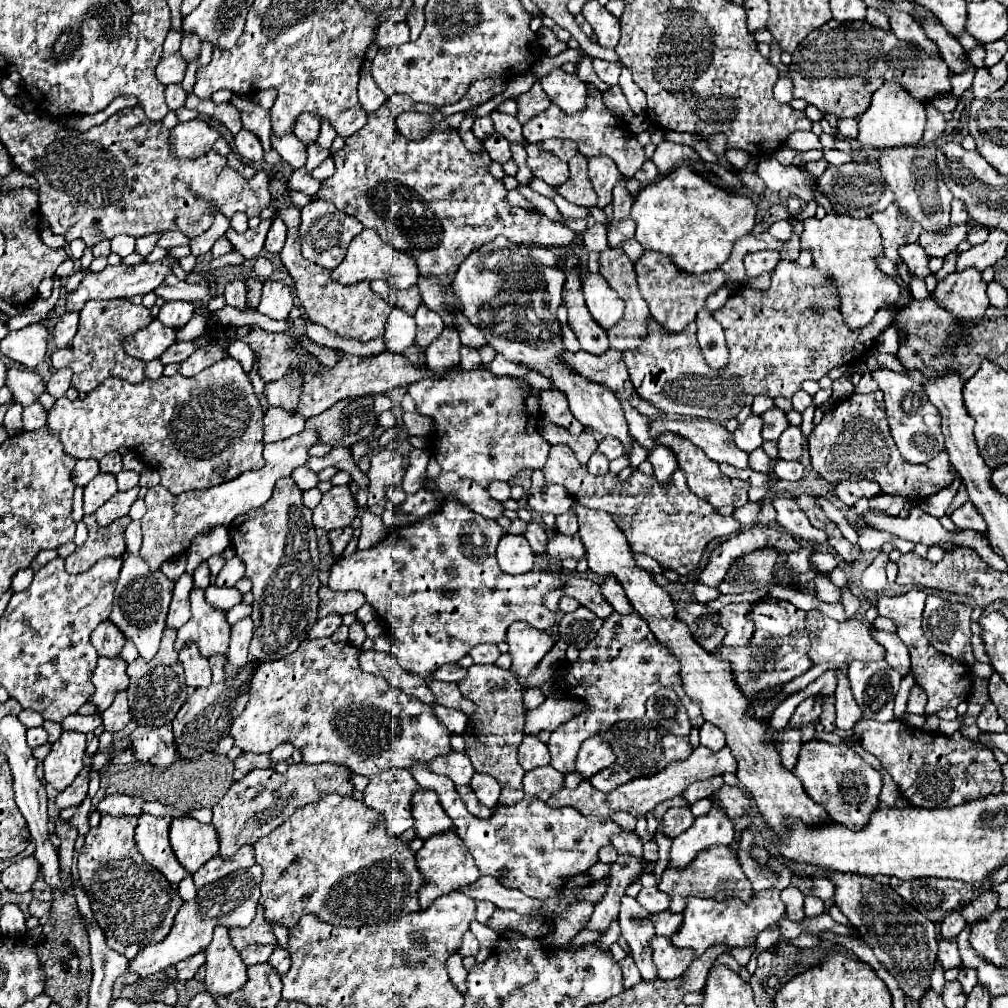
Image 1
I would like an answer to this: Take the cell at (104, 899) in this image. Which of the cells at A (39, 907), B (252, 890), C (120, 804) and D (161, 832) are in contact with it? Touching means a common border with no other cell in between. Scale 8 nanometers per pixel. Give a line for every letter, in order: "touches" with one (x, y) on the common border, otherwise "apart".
A: apart
B: touches (164, 937)
C: touches (120, 816)
D: touches (149, 862)

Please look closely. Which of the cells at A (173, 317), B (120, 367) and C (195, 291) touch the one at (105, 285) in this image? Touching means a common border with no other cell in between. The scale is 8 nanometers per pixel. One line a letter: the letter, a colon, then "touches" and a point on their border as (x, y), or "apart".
A: apart
B: touches (102, 300)
C: touches (161, 280)

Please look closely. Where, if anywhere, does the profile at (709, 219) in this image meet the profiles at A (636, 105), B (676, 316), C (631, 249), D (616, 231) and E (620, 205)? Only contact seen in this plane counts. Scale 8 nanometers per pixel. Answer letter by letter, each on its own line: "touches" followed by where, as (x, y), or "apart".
A: apart
B: touches (676, 265)
C: touches (639, 242)
D: touches (635, 225)
E: touches (632, 205)

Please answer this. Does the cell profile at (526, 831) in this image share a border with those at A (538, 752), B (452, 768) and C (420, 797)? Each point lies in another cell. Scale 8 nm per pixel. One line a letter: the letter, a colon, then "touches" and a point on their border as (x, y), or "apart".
A: apart
B: touches (440, 775)
C: touches (439, 801)

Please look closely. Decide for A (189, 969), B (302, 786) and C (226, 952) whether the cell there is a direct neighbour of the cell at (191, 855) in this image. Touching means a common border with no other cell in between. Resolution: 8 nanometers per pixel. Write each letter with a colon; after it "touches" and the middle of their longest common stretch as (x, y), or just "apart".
A: apart
B: touches (217, 835)
C: apart

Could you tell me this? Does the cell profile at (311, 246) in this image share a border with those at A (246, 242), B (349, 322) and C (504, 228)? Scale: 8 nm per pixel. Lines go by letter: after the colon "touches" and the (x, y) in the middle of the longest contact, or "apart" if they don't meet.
A: apart
B: touches (301, 246)
C: touches (342, 210)

